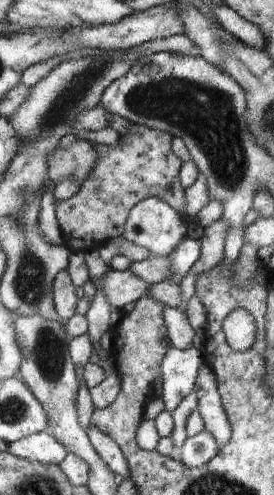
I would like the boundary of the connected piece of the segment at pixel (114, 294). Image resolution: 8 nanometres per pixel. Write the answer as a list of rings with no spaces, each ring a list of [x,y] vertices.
[[[112,269],[101,278],[102,295],[107,297],[113,308],[120,310],[123,310],[124,306],[129,303],[136,302],[147,296],[149,286],[128,270],[119,272]]]

